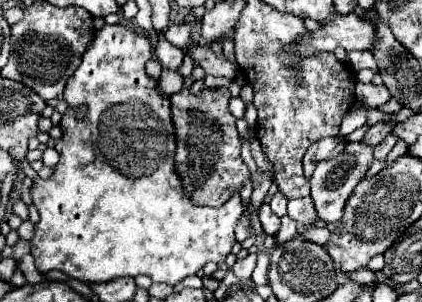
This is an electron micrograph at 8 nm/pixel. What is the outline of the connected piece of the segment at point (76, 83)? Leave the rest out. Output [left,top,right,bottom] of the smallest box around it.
[31,25,243,285]

